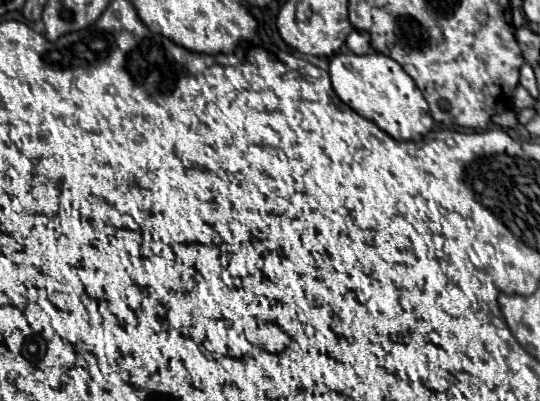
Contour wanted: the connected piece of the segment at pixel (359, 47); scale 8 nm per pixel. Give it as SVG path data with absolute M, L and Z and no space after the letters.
M353 30L349 36L347 36L347 46L353 50L353 52L371 52L371 36L367 32L359 32L359 30Z

